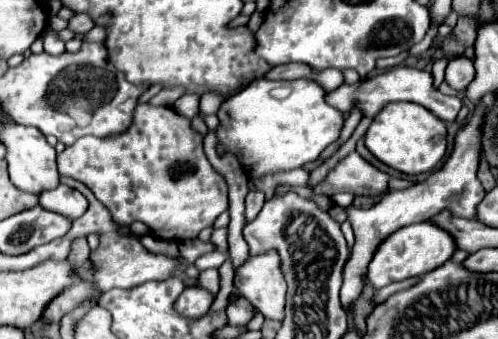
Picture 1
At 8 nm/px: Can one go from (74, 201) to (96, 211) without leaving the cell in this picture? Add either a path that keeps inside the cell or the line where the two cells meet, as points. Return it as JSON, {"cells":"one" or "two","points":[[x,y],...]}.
{"cells":"two","points":[[60,183],[78,190],[89,201],[89,207],[85,214],[78,220],[72,221]]}

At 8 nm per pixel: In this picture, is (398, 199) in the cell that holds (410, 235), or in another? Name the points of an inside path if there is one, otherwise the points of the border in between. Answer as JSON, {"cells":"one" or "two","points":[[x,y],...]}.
{"cells":"two","points":[[367,282],[368,265],[371,263],[377,248],[393,232],[409,224],[430,221]]}

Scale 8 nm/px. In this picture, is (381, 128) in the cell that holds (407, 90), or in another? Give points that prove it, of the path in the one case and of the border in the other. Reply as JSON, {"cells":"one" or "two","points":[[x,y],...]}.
{"cells":"two","points":[[374,117],[387,104],[408,102],[424,106],[446,123]]}

